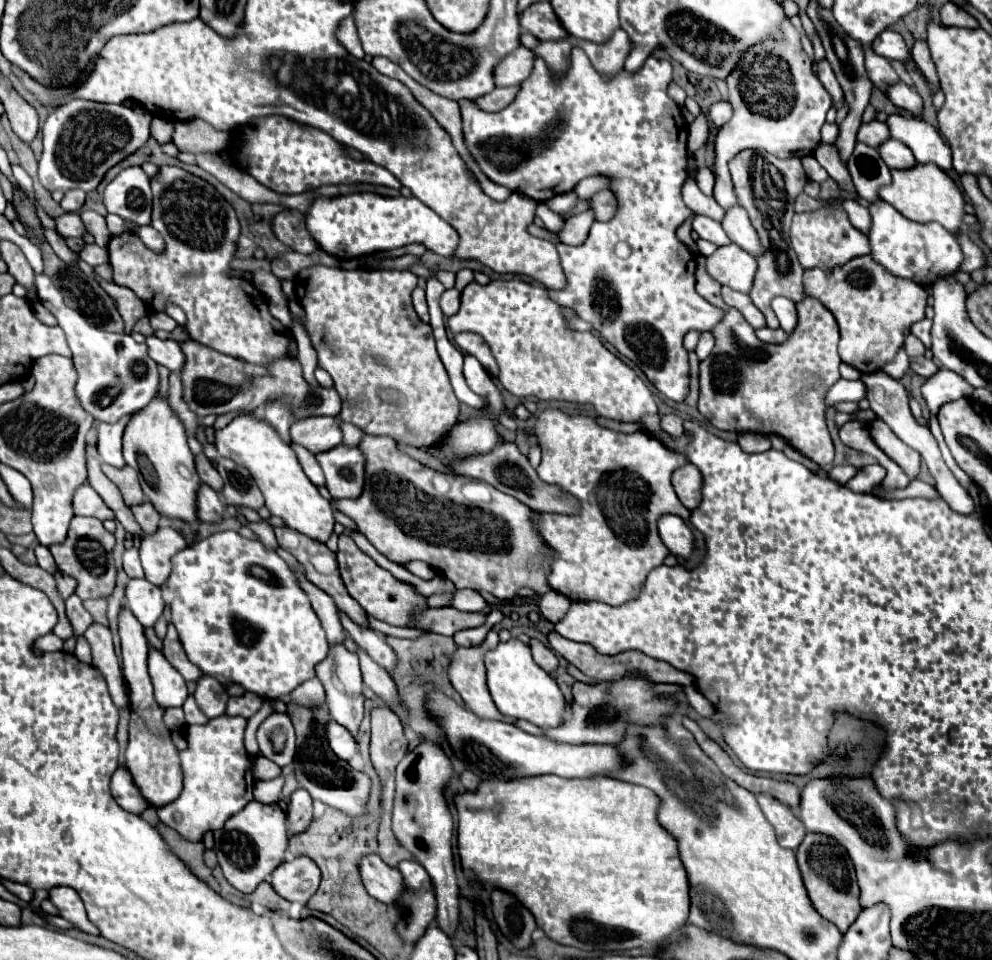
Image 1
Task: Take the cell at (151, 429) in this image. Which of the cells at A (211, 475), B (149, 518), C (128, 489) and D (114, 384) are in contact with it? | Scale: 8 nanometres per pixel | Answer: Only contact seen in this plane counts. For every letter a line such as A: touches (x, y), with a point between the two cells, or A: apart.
A: touches (197, 470)
B: touches (155, 509)
C: touches (138, 479)
D: touches (146, 405)

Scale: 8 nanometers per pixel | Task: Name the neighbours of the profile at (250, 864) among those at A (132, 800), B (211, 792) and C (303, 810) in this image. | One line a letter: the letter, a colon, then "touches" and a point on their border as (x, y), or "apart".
A: apart
B: touches (232, 815)
C: touches (287, 823)

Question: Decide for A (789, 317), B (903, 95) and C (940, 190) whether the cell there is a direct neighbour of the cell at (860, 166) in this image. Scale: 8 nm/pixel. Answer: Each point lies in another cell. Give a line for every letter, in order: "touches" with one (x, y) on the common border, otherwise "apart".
A: apart
B: apart
C: touches (886, 185)

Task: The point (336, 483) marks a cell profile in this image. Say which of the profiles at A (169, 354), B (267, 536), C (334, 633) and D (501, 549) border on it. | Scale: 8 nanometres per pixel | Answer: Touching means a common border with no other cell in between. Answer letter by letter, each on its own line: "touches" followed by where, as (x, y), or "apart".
A: apart
B: apart
C: apart
D: touches (363, 475)

